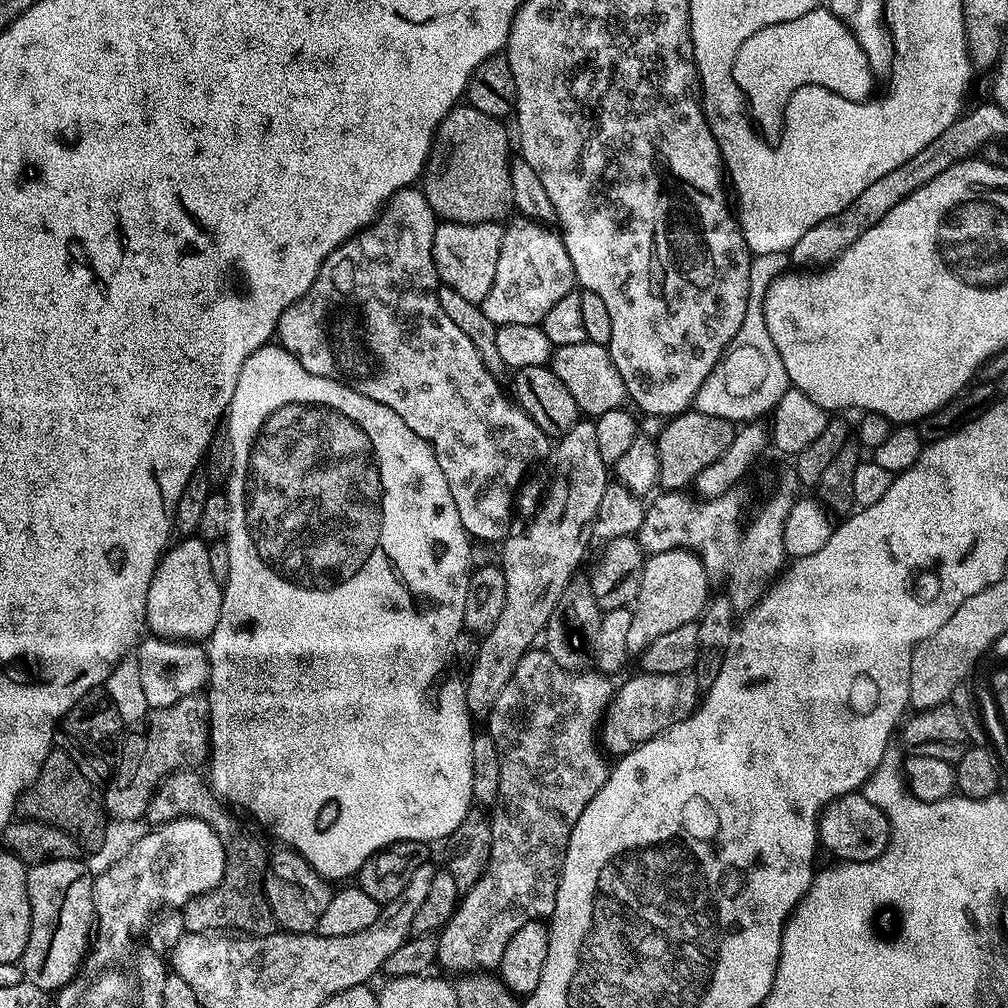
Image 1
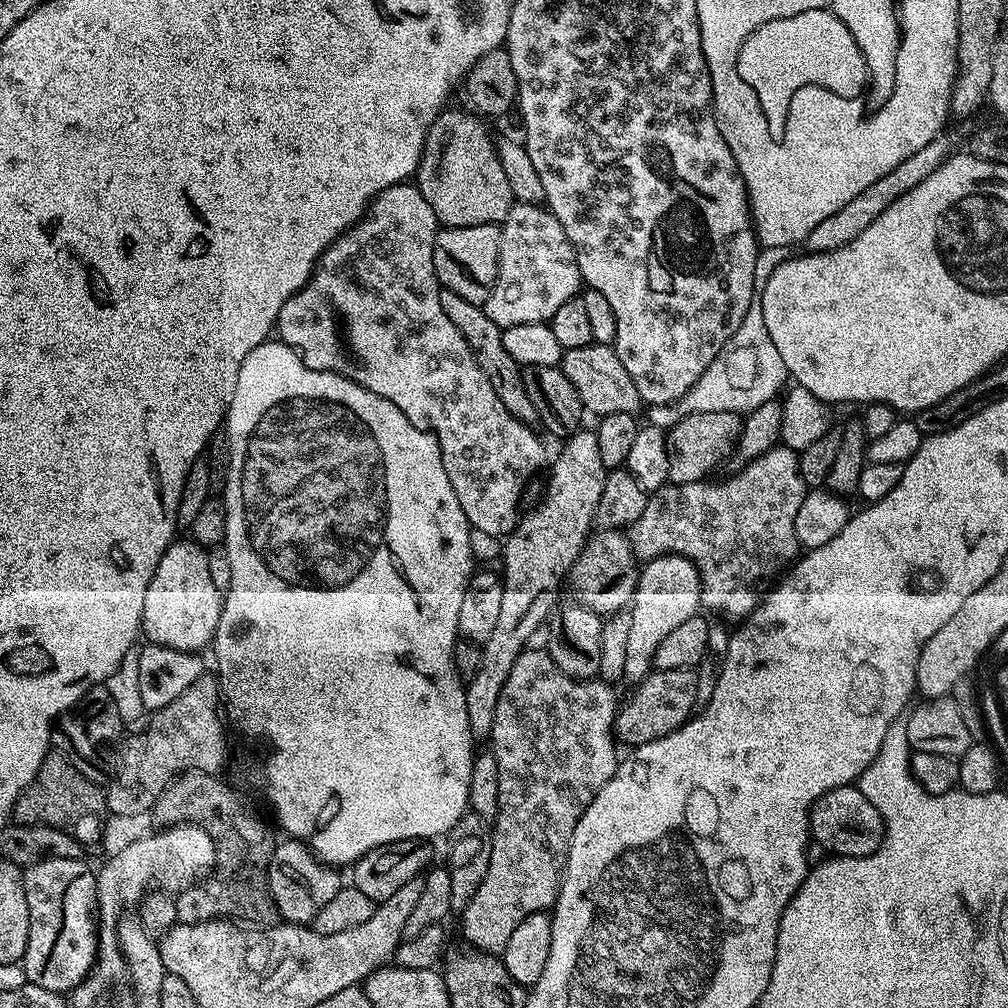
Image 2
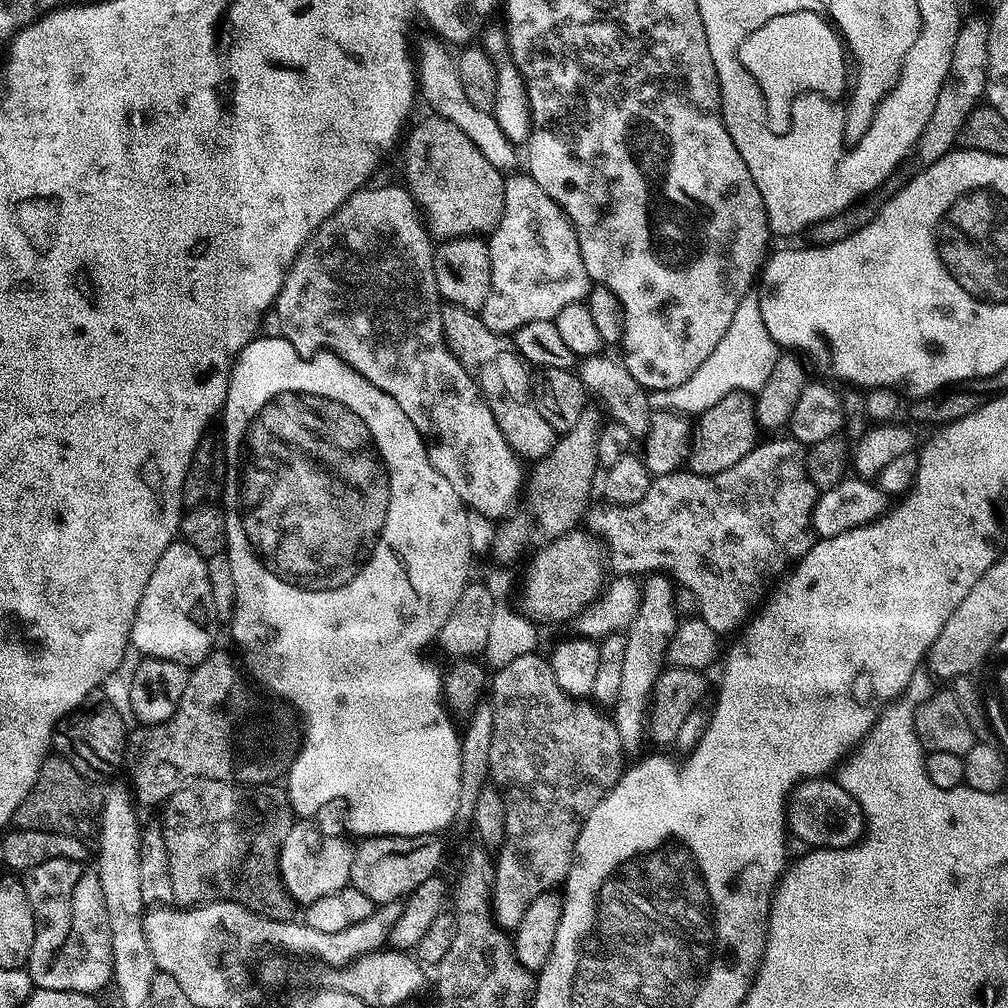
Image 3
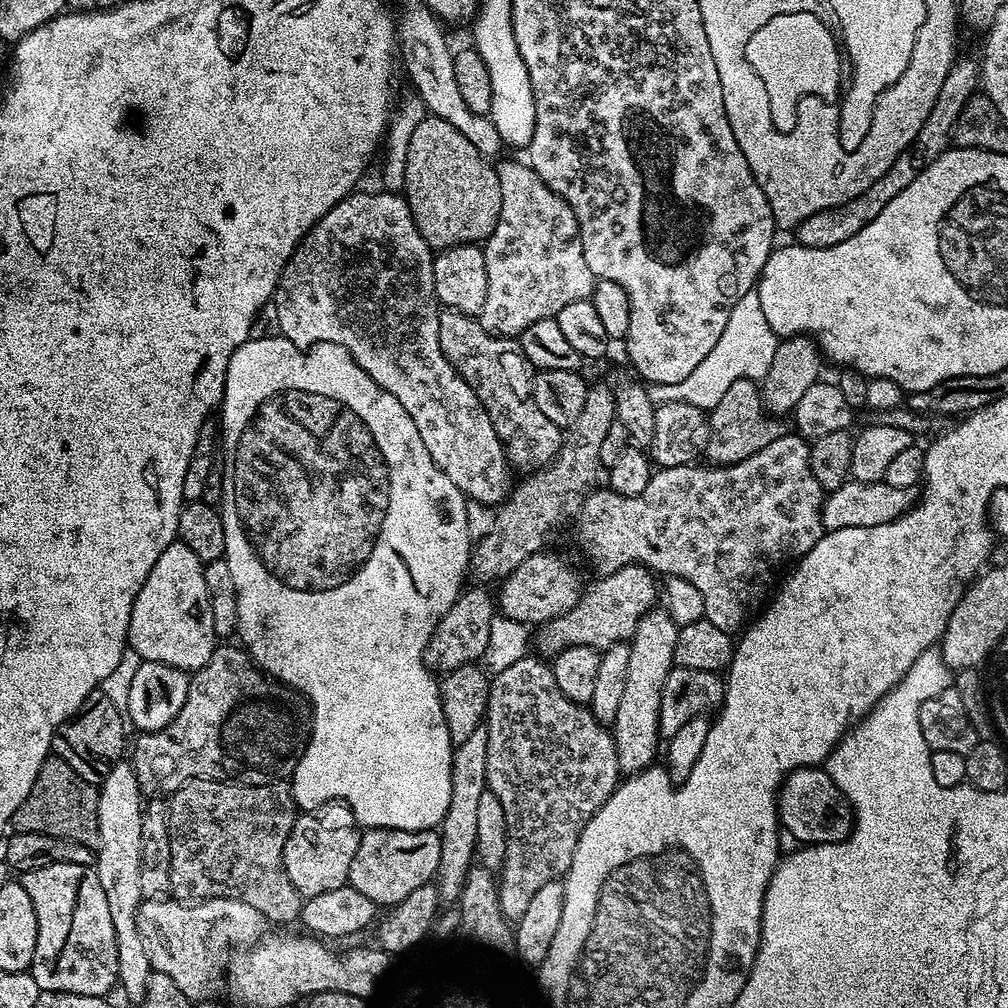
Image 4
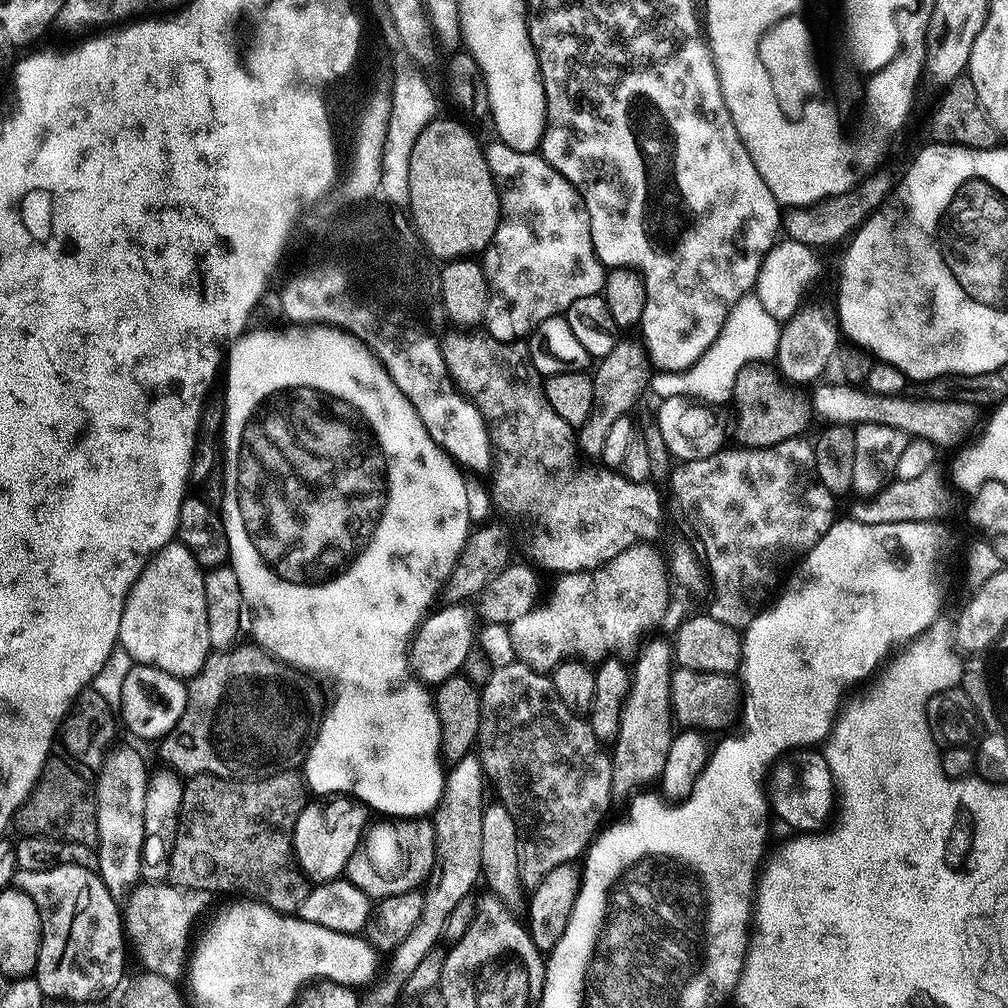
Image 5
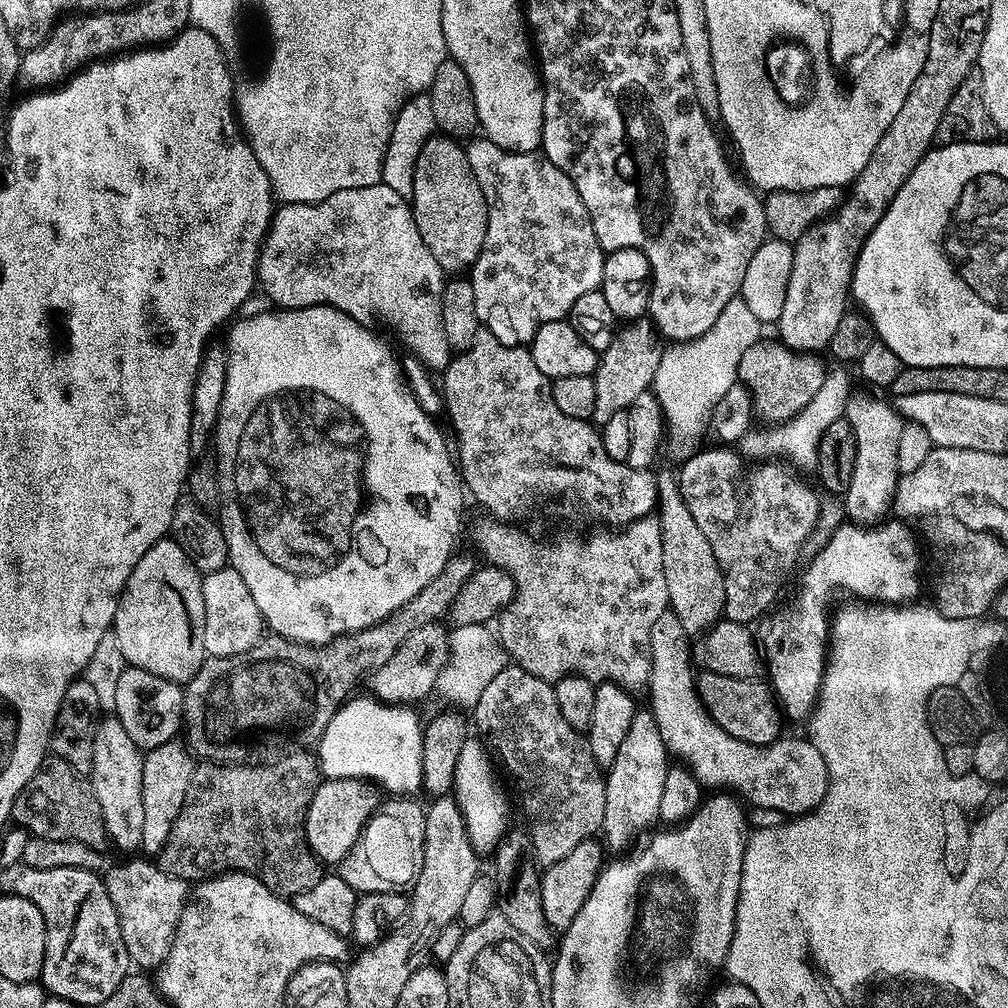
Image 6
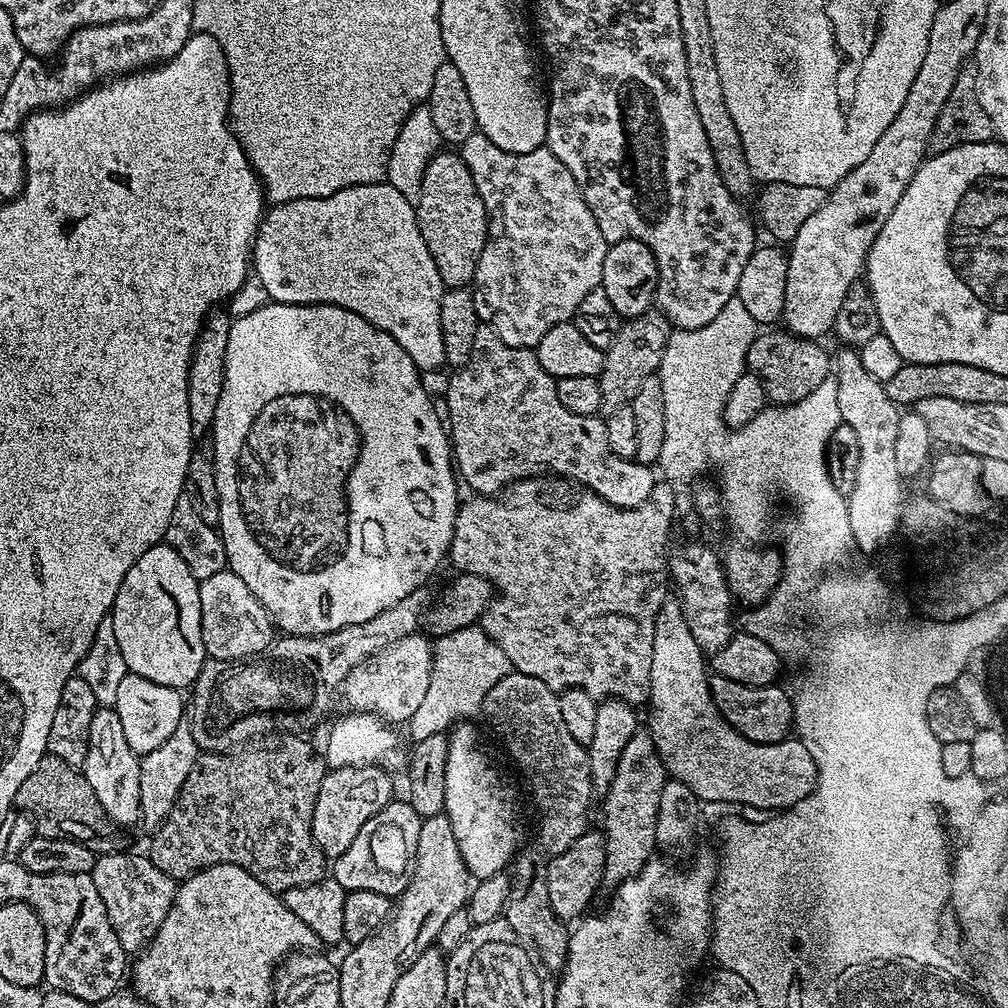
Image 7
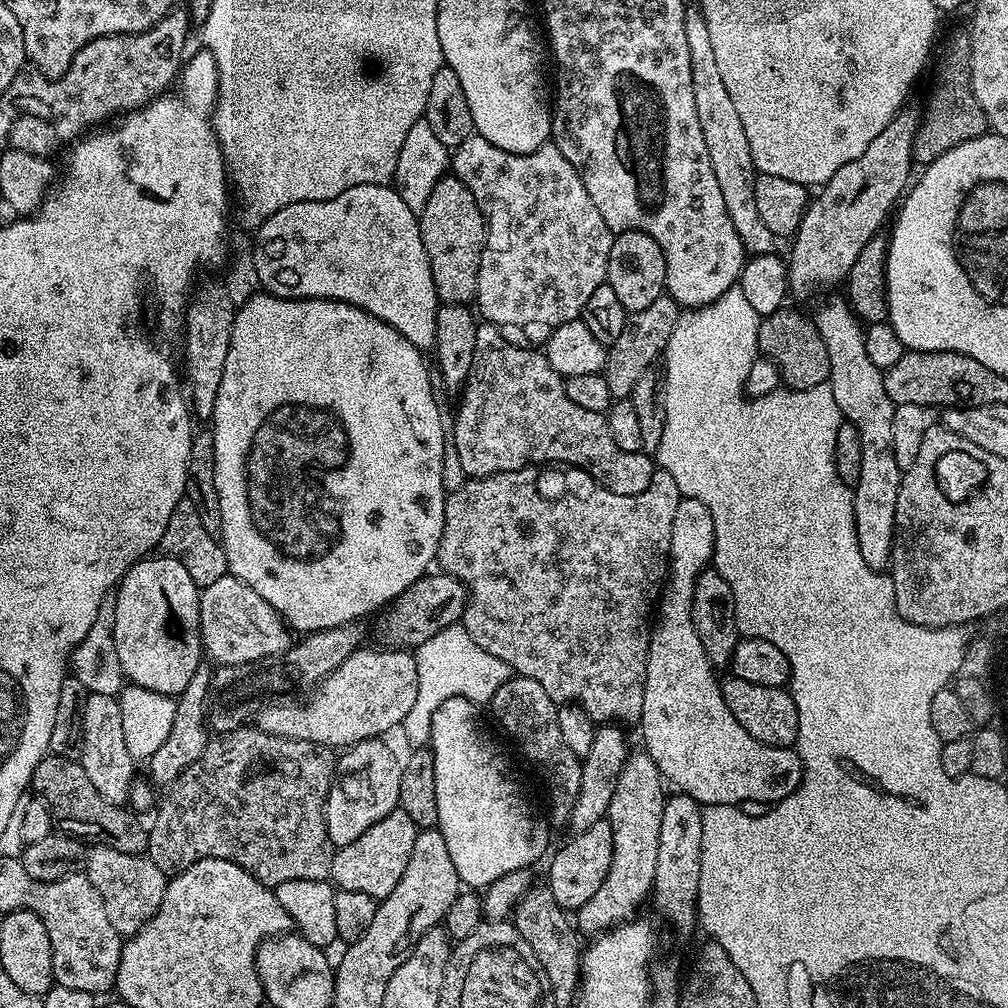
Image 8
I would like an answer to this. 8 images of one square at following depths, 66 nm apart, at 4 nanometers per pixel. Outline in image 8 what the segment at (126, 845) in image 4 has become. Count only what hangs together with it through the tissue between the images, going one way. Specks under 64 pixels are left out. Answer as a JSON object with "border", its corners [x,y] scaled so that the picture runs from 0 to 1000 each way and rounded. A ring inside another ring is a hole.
{"border":[[[89,687],[85,692],[85,704],[81,708],[81,740],[77,751],[85,772],[93,776],[93,784],[105,792],[105,796],[120,800],[128,797],[128,786],[133,777],[133,755],[125,744],[125,732],[121,728],[121,704],[114,690]]]}

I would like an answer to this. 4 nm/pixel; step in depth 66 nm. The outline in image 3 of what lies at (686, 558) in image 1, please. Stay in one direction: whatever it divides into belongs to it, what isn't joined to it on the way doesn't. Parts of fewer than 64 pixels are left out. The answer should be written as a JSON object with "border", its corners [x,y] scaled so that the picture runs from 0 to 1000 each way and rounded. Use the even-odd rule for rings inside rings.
{"border":[[[647,569],[638,576],[635,585],[635,600],[631,612],[621,624],[621,650],[617,656],[617,681],[609,695],[609,713],[615,735],[627,740],[641,730],[641,709],[645,701],[651,674],[661,662],[665,633],[671,627],[672,580],[662,570]]]}

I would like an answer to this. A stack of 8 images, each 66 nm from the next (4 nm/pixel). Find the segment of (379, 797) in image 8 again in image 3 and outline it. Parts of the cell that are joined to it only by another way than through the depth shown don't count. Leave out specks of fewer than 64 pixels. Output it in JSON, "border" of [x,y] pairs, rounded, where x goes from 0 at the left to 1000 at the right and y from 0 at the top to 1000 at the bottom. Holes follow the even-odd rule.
{"border":[[[291,816],[288,827],[284,827],[284,835],[280,835],[278,844],[278,874],[282,882],[295,898],[305,899],[315,895],[315,891],[323,891],[323,887],[331,887],[331,883],[339,883],[347,877],[347,859],[349,858],[350,838],[339,833],[331,833],[327,829],[320,829],[313,821],[309,821],[309,816]]]}

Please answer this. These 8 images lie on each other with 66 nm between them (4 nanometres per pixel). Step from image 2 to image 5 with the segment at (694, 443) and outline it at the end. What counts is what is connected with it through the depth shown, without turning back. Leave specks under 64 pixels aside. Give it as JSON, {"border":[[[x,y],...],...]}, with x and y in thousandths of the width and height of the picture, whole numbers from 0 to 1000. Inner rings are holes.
{"border":[[[747,359],[741,361],[740,364],[732,371],[732,375],[726,384],[726,397],[730,401],[730,429],[728,425],[728,433],[730,433],[735,441],[739,444],[763,444],[772,438],[780,438],[789,433],[797,434],[798,424],[802,421],[802,416],[807,416],[806,398],[803,390],[794,383],[787,383],[785,380],[779,379],[773,368],[765,360]]]}

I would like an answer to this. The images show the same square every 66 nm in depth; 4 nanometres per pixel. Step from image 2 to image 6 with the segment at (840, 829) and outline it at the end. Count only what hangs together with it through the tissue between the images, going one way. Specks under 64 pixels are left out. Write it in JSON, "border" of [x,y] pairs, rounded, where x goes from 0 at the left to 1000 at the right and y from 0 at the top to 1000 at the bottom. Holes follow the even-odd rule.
{"border":[[[664,605],[657,609],[657,613],[653,613],[653,617],[649,617],[649,625],[645,627],[645,641],[647,642],[647,671],[643,675],[643,683],[645,688],[647,687],[647,699],[645,699],[645,705],[648,711],[650,711],[653,716],[653,724],[657,728],[657,734],[661,741],[663,741],[664,747],[668,751],[678,750],[680,757],[687,763],[689,767],[691,774],[694,775],[695,779],[701,780],[702,778],[706,781],[706,784],[727,784],[729,787],[742,790],[741,797],[743,799],[751,798],[754,802],[763,802],[766,806],[775,806],[775,811],[778,812],[789,812],[792,810],[800,810],[809,806],[810,802],[813,801],[814,796],[819,792],[821,787],[821,765],[819,764],[819,756],[815,752],[815,748],[812,748],[812,740],[808,740],[805,733],[799,732],[798,734],[794,730],[782,730],[779,729],[777,732],[769,734],[766,738],[741,738],[736,736],[732,732],[728,732],[724,728],[720,728],[716,724],[716,720],[712,720],[704,712],[698,701],[695,700],[694,691],[690,688],[690,671],[687,663],[688,664],[688,647],[685,642],[683,643],[683,635],[685,635],[685,628],[681,625],[677,625],[677,617],[673,617],[673,613],[669,608]]]}

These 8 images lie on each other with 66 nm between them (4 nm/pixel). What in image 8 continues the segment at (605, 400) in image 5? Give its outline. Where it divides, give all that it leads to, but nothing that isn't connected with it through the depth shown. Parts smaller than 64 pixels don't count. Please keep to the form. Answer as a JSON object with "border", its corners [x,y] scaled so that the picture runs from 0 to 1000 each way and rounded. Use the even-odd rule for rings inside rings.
{"border":[[[662,292],[649,296],[641,308],[633,308],[624,313],[617,331],[613,331],[613,335],[609,335],[603,345],[603,355],[597,371],[608,396],[622,396],[632,382],[633,375],[658,354],[665,339],[665,331],[669,331],[669,323],[676,313],[675,303]]]}

